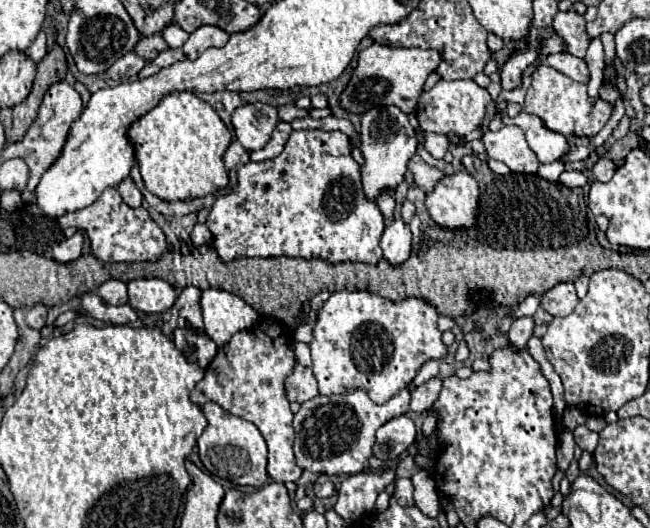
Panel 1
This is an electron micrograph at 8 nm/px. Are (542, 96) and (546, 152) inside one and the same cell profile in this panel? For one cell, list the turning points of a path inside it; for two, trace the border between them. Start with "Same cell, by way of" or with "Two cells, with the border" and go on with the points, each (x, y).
Two cells, with the border (522, 111), (539, 117), (544, 129), (551, 130), (552, 133), (562, 134), (565, 138), (570, 139)

